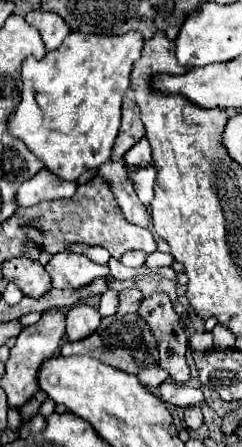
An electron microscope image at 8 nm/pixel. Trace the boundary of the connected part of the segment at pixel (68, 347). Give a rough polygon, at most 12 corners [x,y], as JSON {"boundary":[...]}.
{"boundary":[[138,315],[102,317],[62,355],[90,355],[148,389],[168,379]]}

